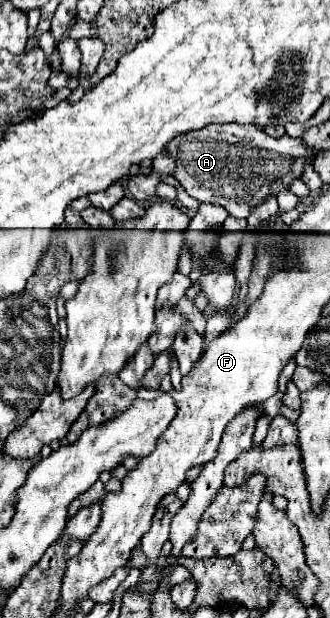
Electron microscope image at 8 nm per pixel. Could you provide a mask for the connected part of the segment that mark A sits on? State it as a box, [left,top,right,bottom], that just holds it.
[166,124,314,218]

